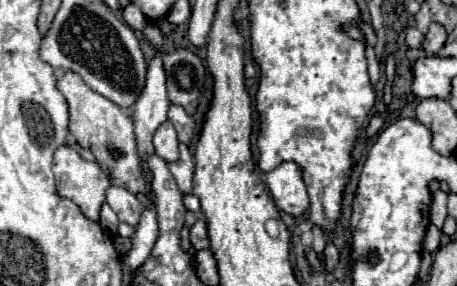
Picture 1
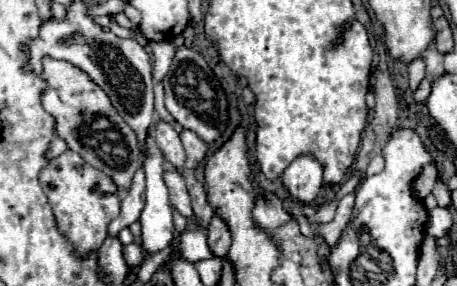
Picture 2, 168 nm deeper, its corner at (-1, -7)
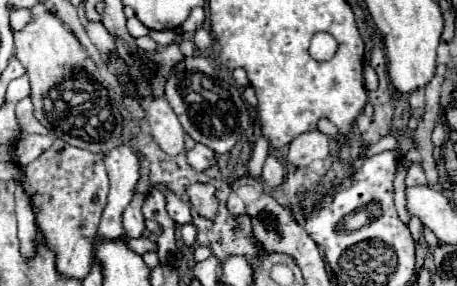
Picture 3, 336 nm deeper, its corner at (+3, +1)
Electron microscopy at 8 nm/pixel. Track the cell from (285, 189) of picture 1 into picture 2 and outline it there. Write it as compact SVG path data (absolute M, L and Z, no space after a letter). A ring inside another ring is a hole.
M298 156L284 170L282 184L294 202L312 204L322 188L322 166L310 156Z

